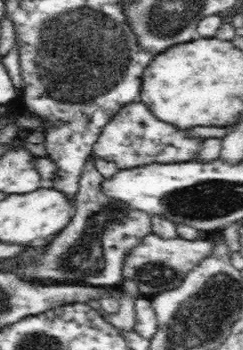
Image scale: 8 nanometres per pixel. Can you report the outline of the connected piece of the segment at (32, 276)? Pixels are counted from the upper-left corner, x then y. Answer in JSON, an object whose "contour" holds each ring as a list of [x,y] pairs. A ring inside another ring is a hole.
{"contour":[[[91,153],[84,163],[79,189],[73,199],[72,220],[56,236],[51,237],[36,264],[18,271],[21,278],[49,283],[55,279],[56,284],[73,281],[87,286],[117,285],[122,281],[121,267],[125,253],[131,251],[145,235],[151,234],[151,216],[101,192],[104,177],[95,167],[94,157]]]}

